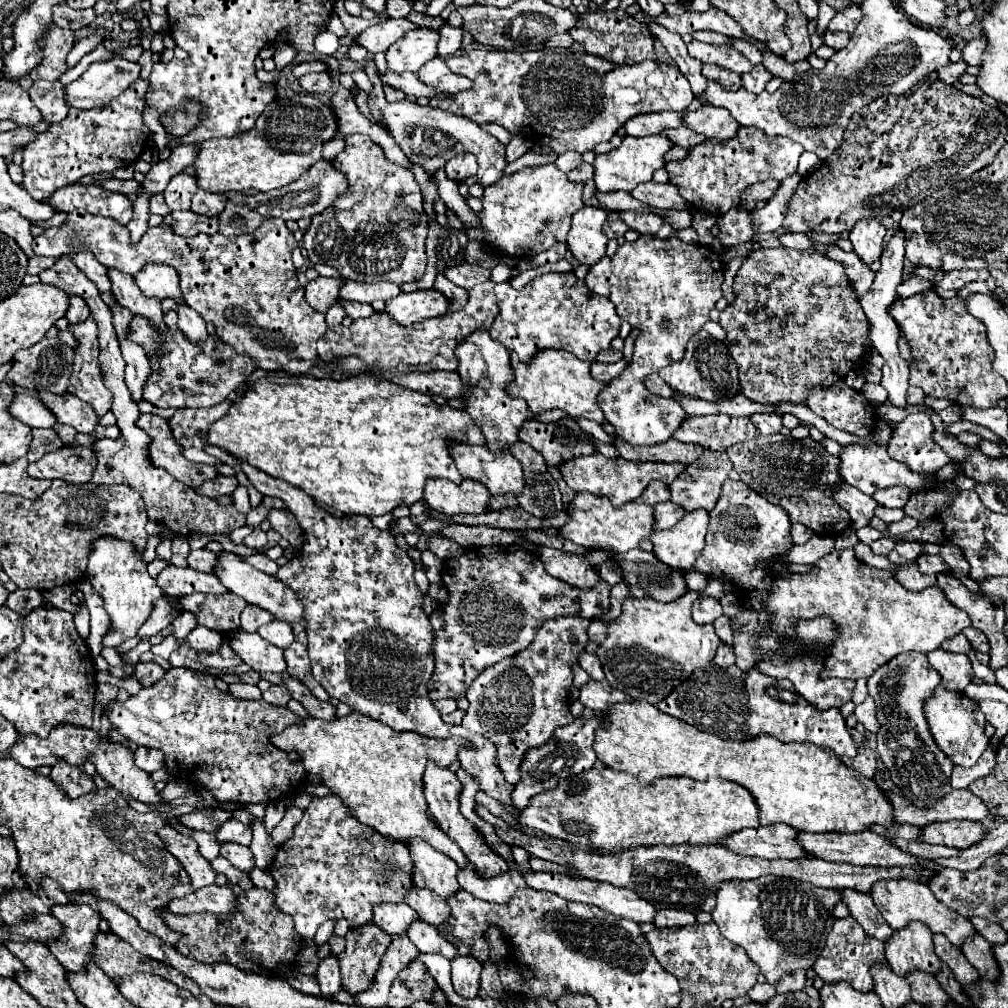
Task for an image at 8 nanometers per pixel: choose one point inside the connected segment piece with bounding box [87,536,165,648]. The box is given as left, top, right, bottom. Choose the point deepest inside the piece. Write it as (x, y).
(118, 575)

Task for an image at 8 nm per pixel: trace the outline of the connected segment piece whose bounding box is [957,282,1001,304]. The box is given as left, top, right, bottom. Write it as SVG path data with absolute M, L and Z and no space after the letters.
M969 282L967 286L963 286L963 288L957 292L957 296L959 296L959 298L965 298L965 296L971 294L971 292L985 292L985 294L989 294L989 298L995 298L995 300L1001 304L1001 300L987 288L985 282Z

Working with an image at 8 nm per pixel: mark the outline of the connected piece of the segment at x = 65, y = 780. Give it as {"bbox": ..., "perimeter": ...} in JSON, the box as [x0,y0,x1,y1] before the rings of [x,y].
{"bbox":[49,760,95,798],"perimeter":[[[57,760],[57,764],[51,766],[49,778],[59,784],[59,788],[67,794],[67,798],[79,798],[95,790],[93,780],[85,774],[83,768],[73,768],[71,764],[65,764],[63,760]]]}

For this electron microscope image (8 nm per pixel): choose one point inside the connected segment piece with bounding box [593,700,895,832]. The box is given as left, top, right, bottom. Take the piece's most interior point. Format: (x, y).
(809, 788)

